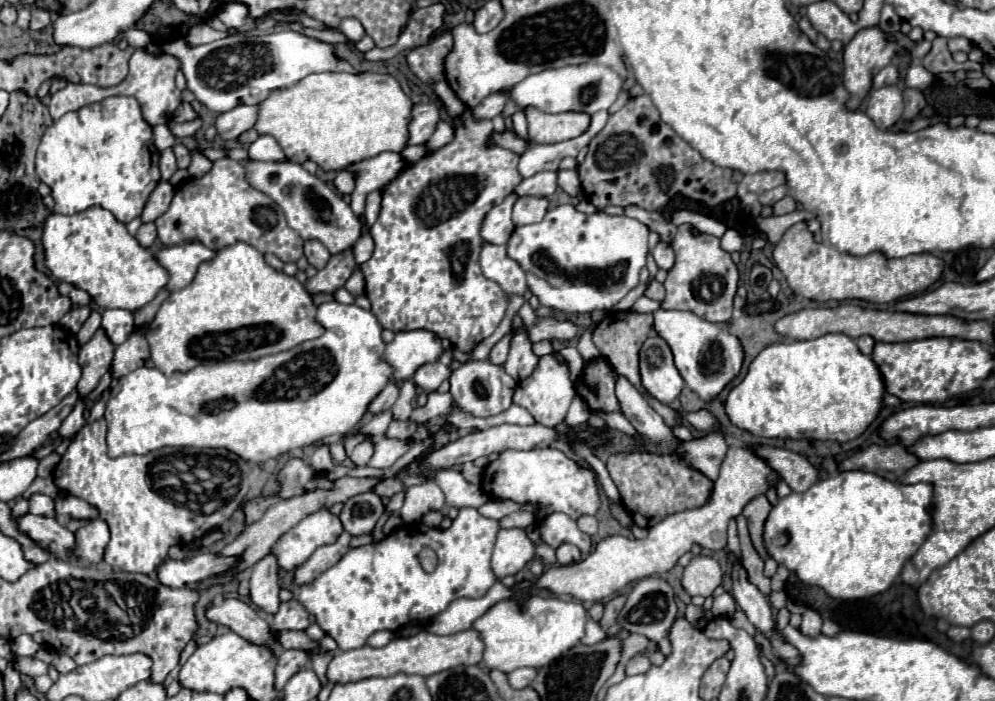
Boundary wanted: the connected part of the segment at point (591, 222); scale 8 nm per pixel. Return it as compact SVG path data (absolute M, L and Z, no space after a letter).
M559 205L549 209L539 223L515 227L507 243L507 255L515 259L527 273L527 287L541 305L565 313L591 313L595 309L615 307L633 287L639 285L639 271L645 267L649 253L647 235L649 227L637 219L625 215L607 215L603 211L585 215L573 205Z

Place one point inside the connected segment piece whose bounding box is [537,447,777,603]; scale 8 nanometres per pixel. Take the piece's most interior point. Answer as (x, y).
(616, 561)

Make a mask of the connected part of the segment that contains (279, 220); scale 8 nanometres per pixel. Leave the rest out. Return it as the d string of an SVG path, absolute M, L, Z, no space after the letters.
M217 159L207 175L179 185L171 207L155 221L155 225L163 245L199 241L217 251L237 241L245 241L263 255L277 255L283 263L295 263L303 255L303 239L289 229L281 207L265 193L253 189L245 181L243 165L231 159Z

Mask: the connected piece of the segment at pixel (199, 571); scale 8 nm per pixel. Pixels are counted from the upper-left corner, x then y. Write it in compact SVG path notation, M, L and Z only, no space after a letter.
M197 553L181 561L167 559L157 569L157 579L159 583L165 583L165 587L185 587L215 575L223 575L233 569L233 565L235 559L231 557L221 557L217 553Z

